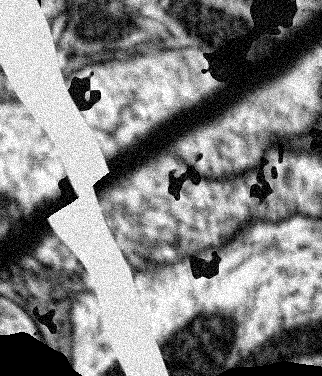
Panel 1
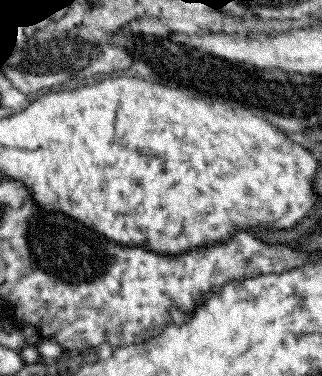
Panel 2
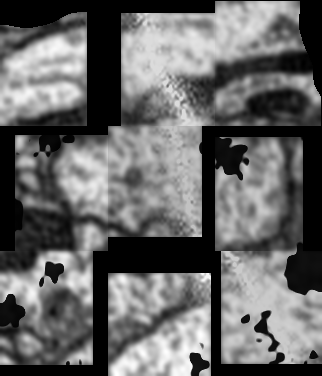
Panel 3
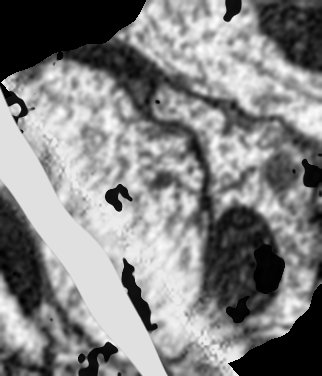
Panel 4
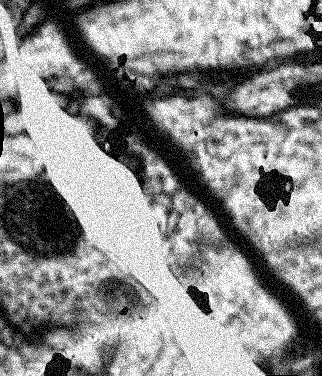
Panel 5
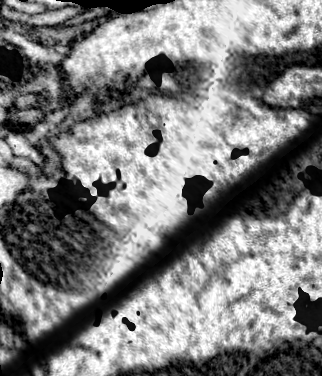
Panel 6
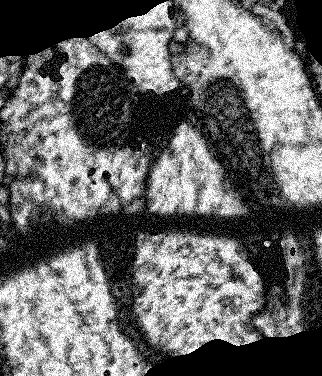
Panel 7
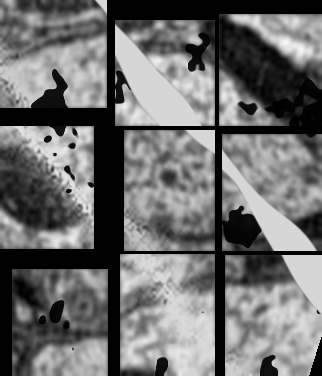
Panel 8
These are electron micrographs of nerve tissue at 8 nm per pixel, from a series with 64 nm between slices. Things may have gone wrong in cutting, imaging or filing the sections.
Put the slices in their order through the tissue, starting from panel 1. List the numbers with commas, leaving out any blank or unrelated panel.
1, 2, 8, 4, 6, 3, 5, 7

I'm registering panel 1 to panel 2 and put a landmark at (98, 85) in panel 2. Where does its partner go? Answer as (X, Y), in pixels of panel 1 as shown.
(145, 58)

